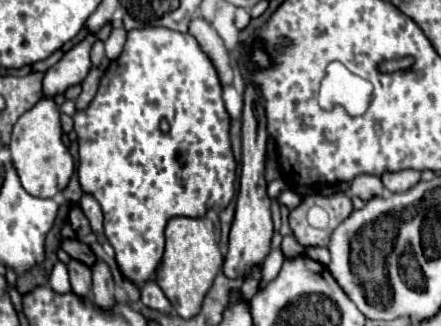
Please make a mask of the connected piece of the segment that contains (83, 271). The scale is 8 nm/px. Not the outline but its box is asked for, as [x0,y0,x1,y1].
[68,259,92,299]

